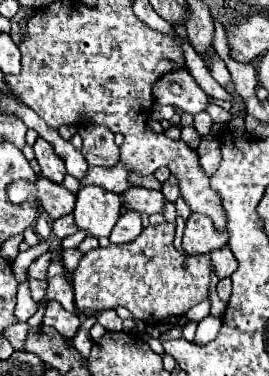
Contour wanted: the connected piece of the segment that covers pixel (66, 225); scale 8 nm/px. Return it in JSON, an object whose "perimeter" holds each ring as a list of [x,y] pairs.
{"perimeter":[[[66,214],[66,216],[58,218],[58,220],[54,220],[52,232],[54,232],[58,238],[64,238],[64,236],[74,234],[74,232],[76,232],[76,228],[74,228],[74,216],[72,216],[72,214]]]}

